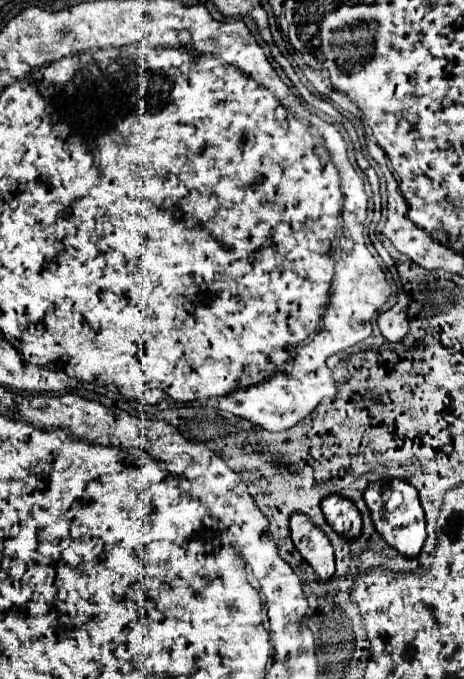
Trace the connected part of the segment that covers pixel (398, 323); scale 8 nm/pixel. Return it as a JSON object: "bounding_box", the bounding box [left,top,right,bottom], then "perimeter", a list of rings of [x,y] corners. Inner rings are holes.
{"bounding_box":[377,293,409,343],"perimeter":[[[399,293],[399,301],[395,303],[395,307],[381,313],[379,319],[377,319],[377,325],[379,325],[381,333],[383,333],[383,337],[389,339],[391,343],[403,341],[407,331],[409,331],[407,303],[409,303],[409,297],[405,293]]]}

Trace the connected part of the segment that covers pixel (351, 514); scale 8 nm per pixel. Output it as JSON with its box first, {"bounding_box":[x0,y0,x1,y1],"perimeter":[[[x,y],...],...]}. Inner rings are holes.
{"bounding_box":[321,495,361,537],"perimeter":[[[329,495],[321,501],[327,523],[345,537],[355,537],[361,531],[361,513],[351,499],[341,495]]]}

